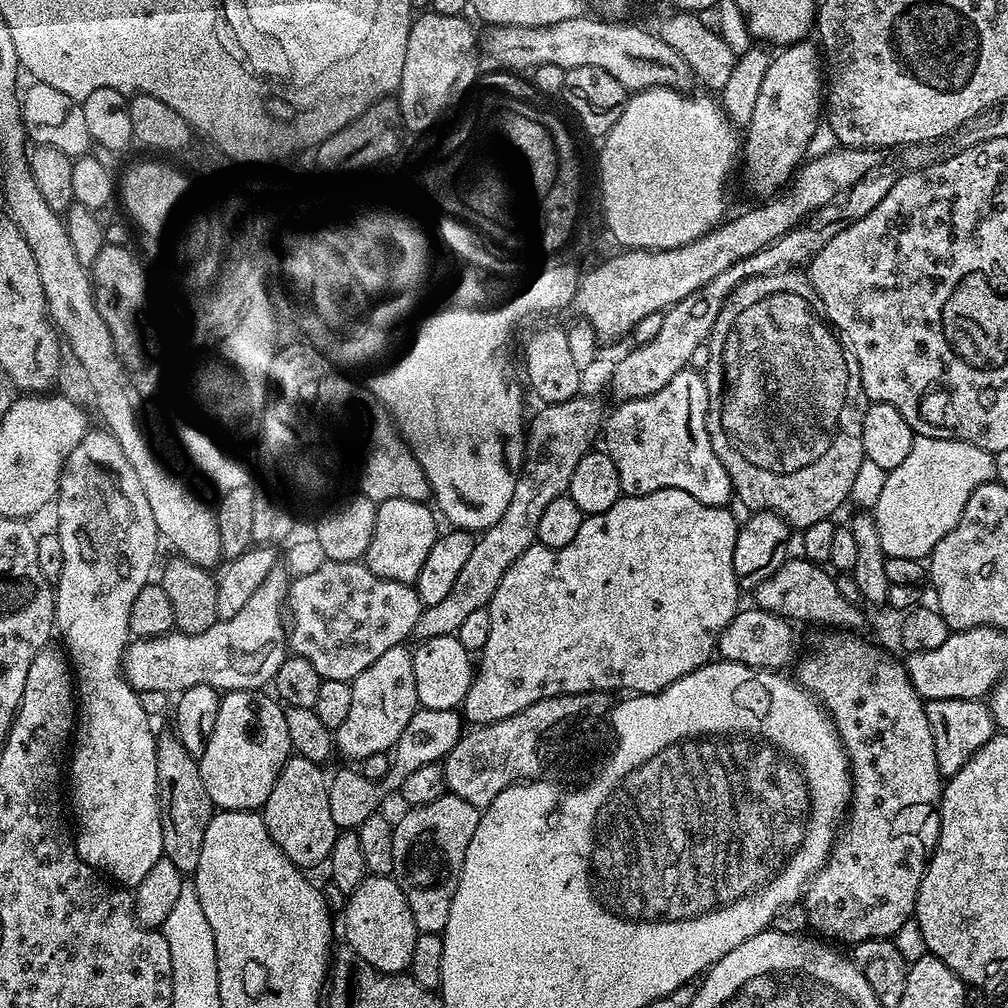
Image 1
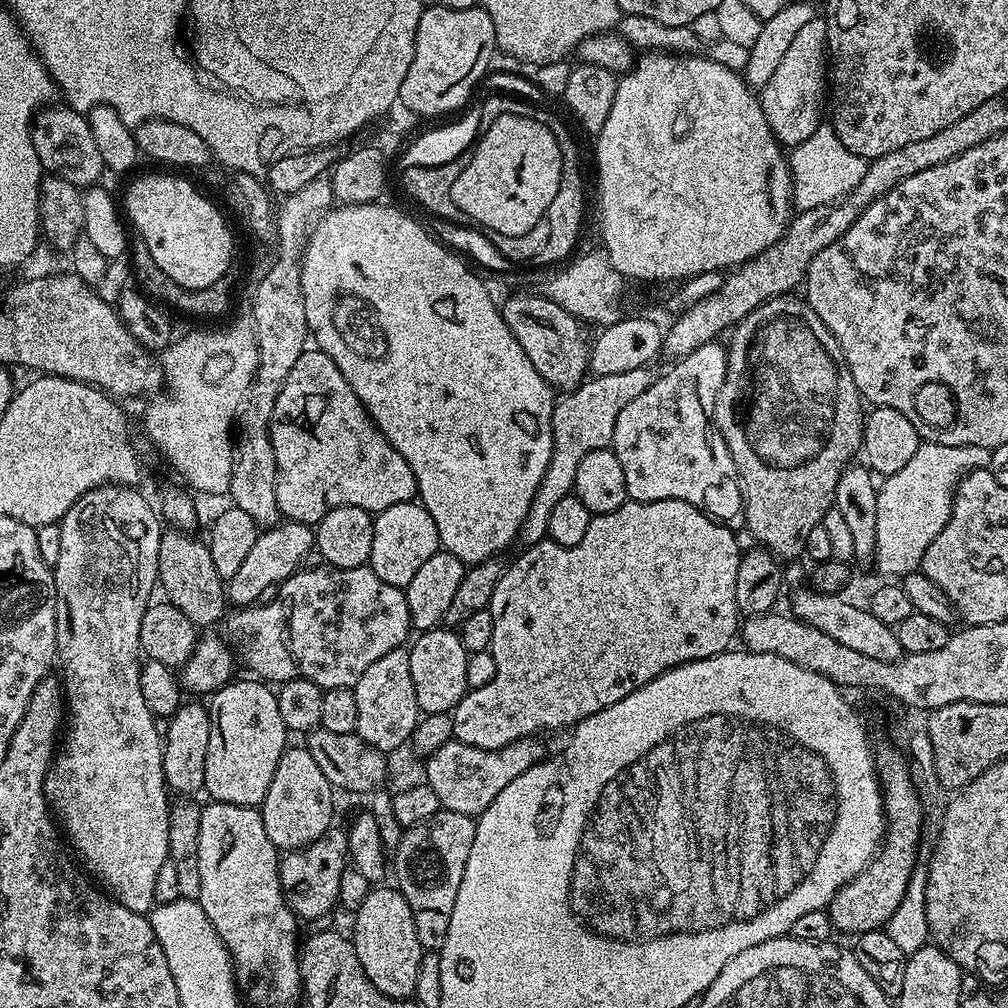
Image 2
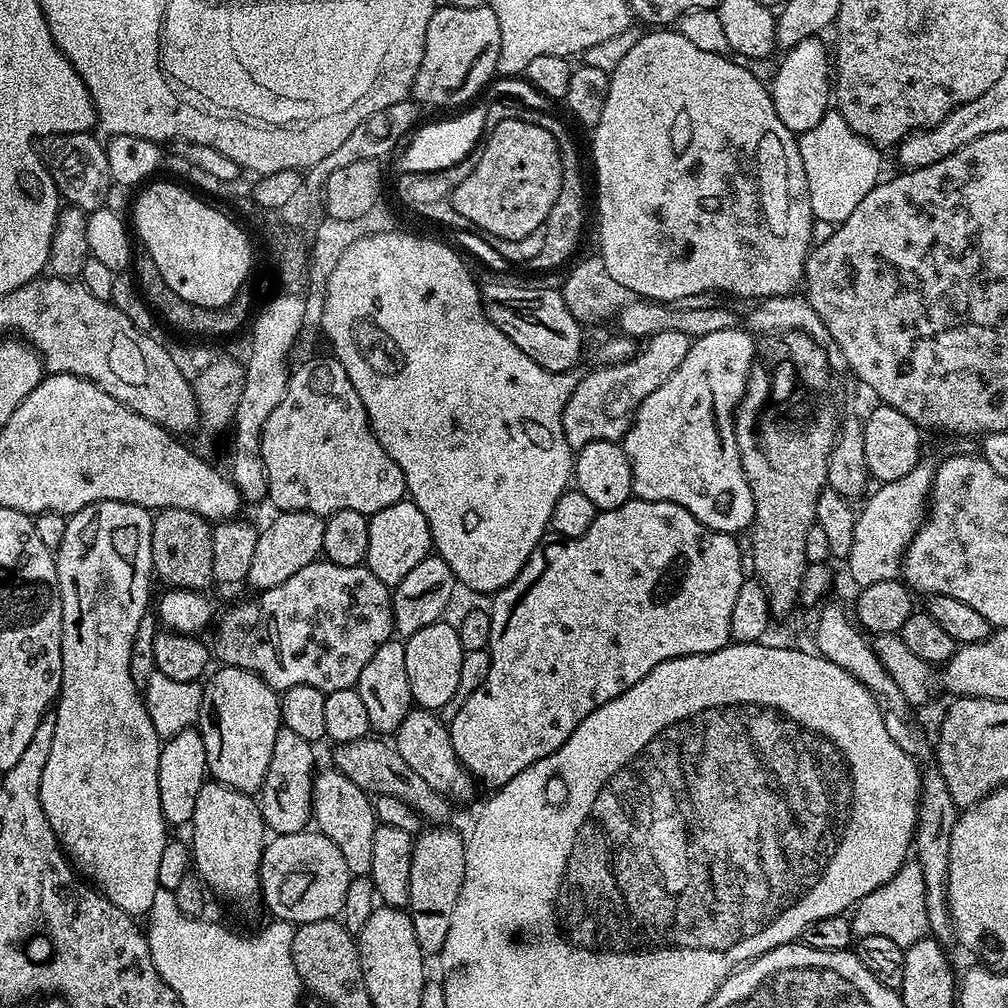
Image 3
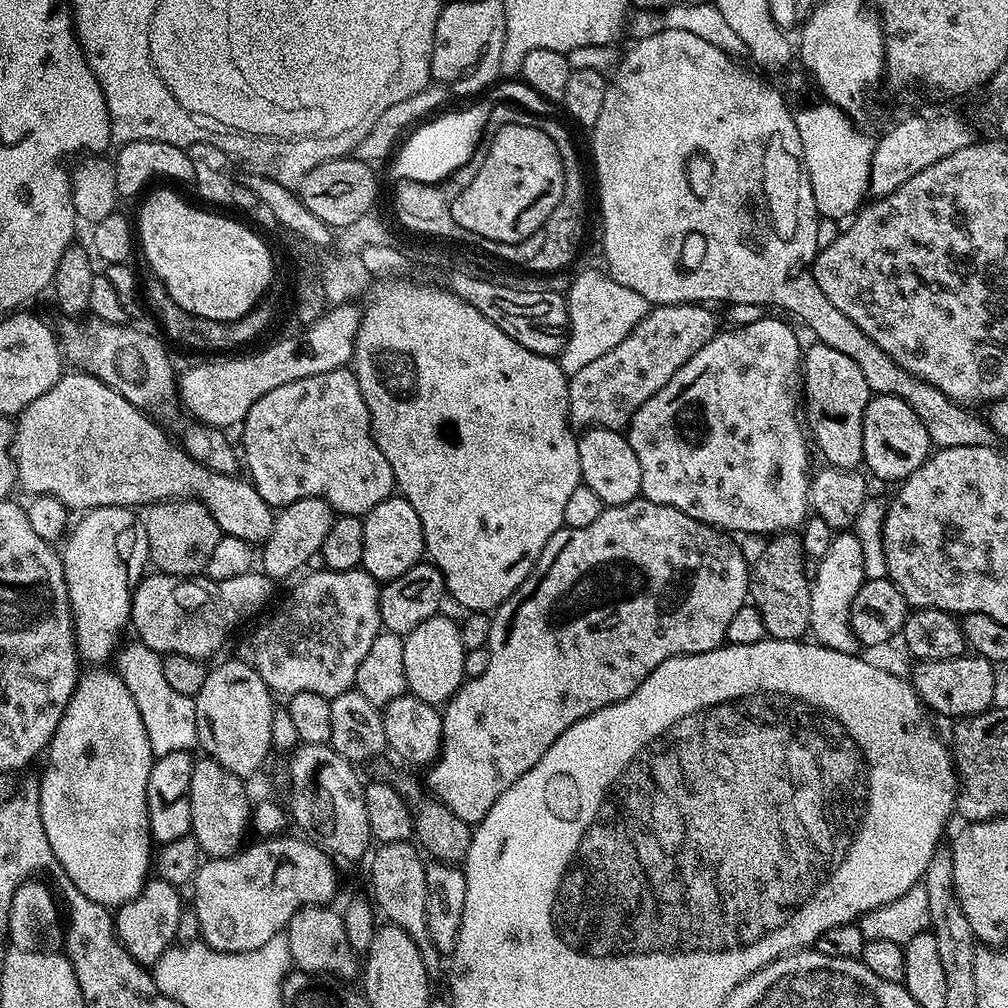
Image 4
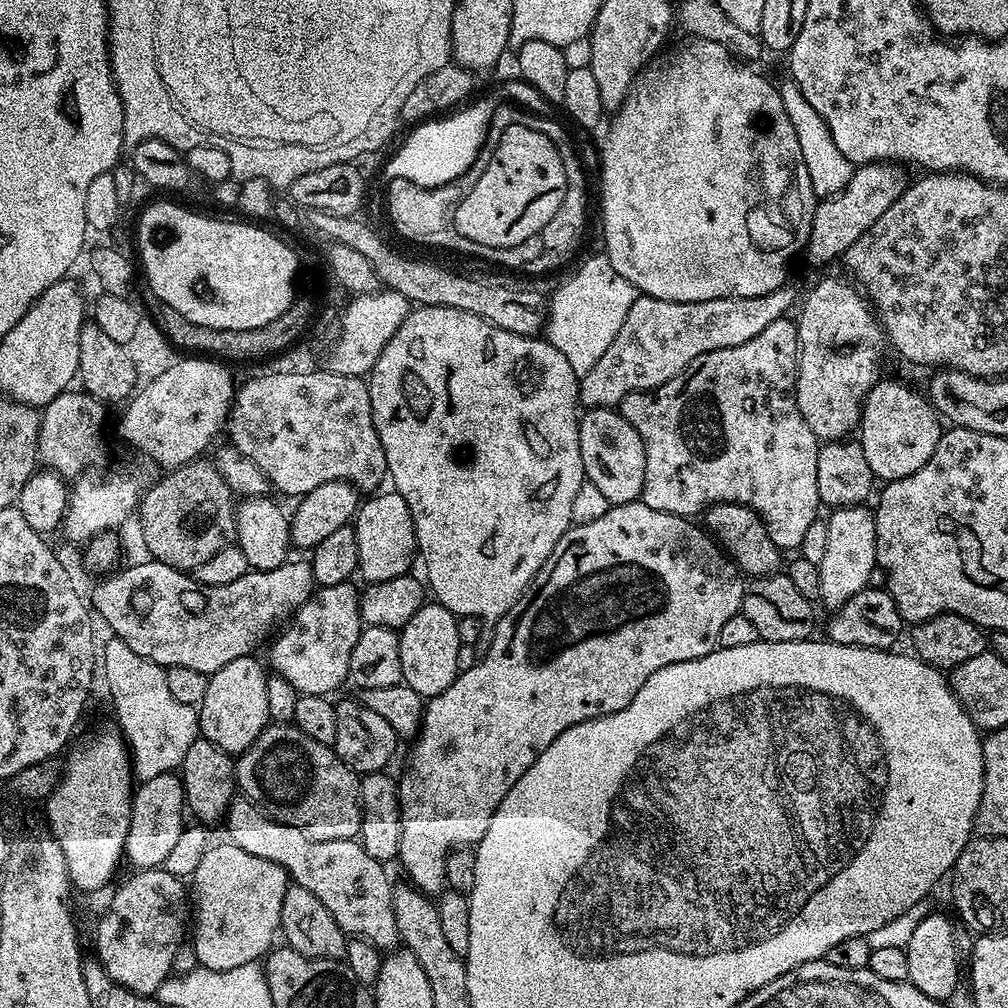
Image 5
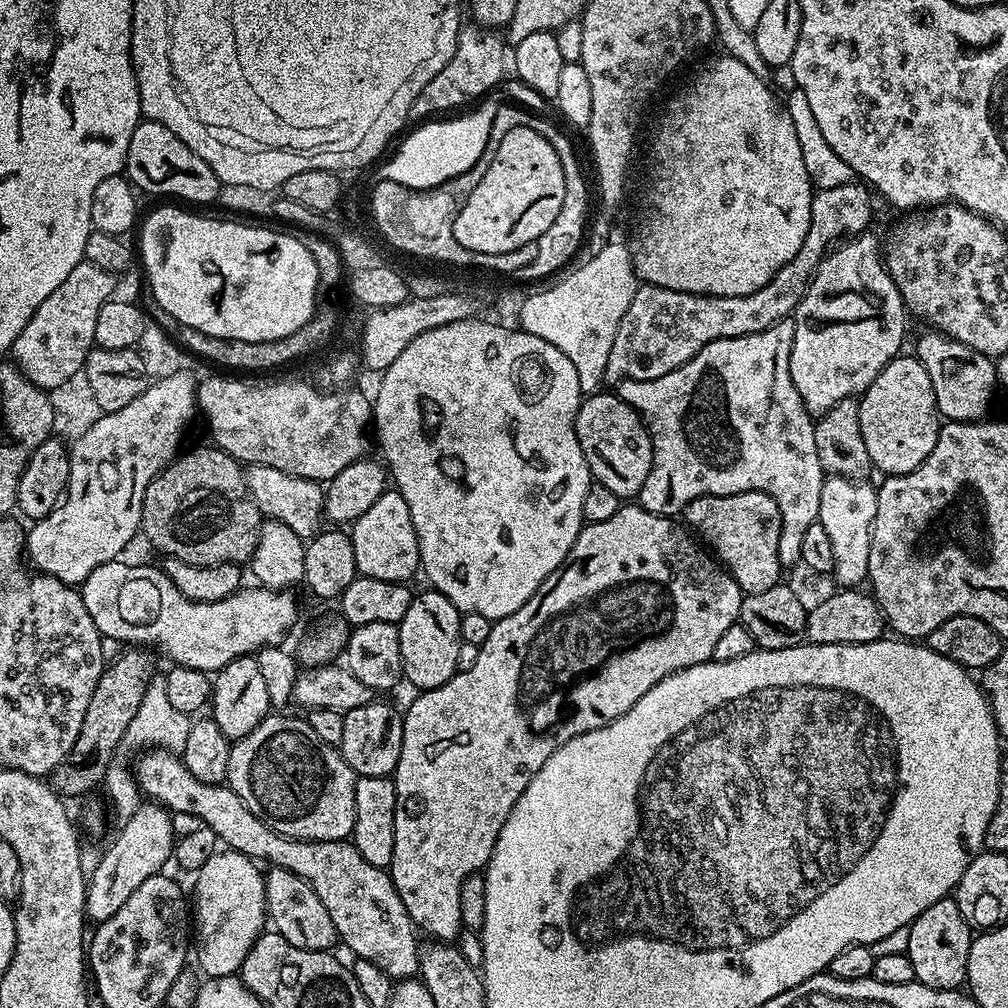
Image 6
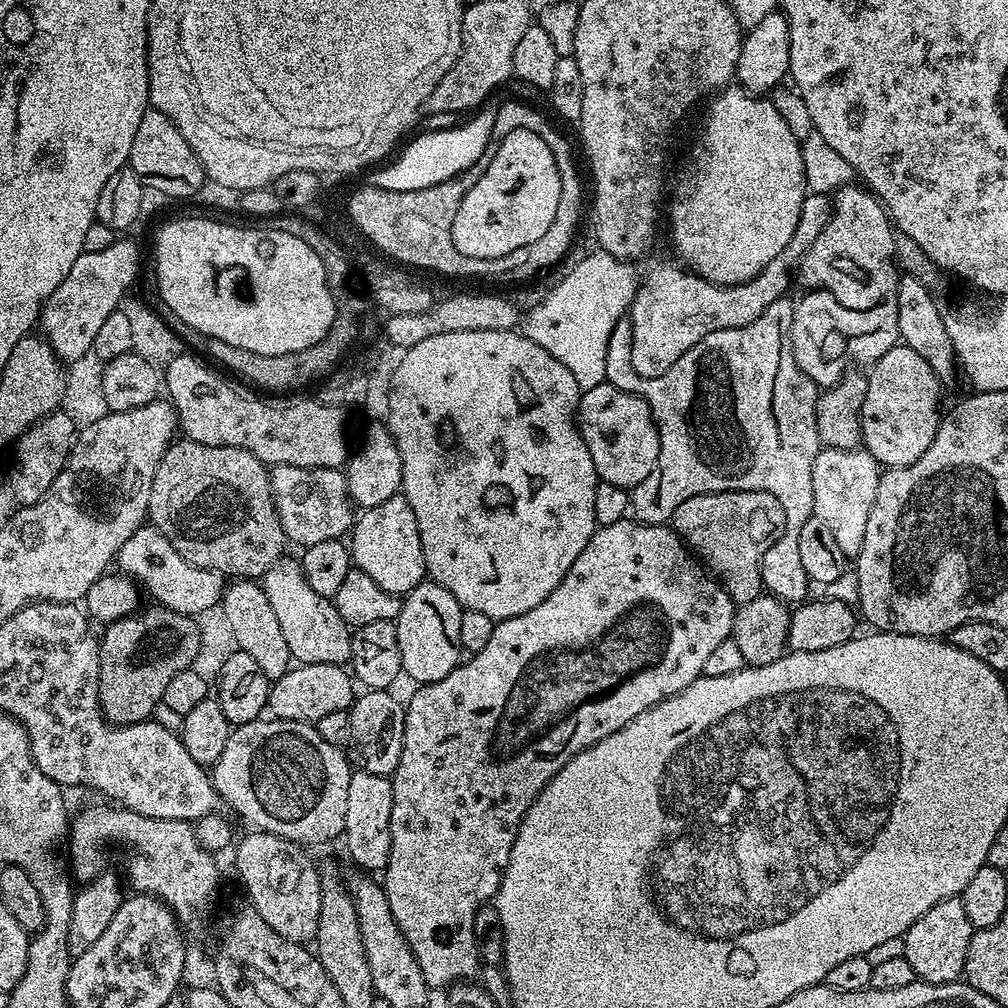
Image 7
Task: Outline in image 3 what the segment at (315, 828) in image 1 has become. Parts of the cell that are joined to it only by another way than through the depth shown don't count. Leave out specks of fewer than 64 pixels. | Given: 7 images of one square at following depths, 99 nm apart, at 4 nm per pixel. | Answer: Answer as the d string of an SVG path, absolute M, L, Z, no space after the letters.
M281 727L278 738L274 738L274 754L270 757L270 770L266 770L266 778L262 782L258 793L260 813L264 819L264 827L269 833L280 835L294 834L305 831L313 823L312 818L312 790L316 782L318 765L313 741L294 734L294 730Z

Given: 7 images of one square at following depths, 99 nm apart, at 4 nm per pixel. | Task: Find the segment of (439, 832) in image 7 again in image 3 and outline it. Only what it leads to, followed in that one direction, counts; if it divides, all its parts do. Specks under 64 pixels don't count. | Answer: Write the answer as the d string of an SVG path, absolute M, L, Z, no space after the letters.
M628 500L617 508L605 508L594 518L594 526L573 540L565 540L563 536L545 534L538 546L526 558L526 566L505 588L491 597L490 642L486 649L488 656L488 673L484 681L463 697L463 704L458 716L450 725L454 754L460 765L466 769L481 785L488 790L501 788L510 778L522 774L534 762L554 754L574 734L574 730L594 710L598 710L606 702L618 698L630 686L642 682L654 666L662 666L667 660L677 660L683 656L705 656L726 647L732 640L730 634L730 618L734 614L734 601L738 598L738 590L746 578L746 564L740 561L740 548L736 545L735 535L708 528L690 510L678 506L674 502L654 502L653 500Z

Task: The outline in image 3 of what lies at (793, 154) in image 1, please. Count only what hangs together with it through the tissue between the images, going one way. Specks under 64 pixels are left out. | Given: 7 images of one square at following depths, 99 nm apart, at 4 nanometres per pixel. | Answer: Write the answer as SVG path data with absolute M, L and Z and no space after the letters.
M811 36L798 42L797 46L787 49L774 80L770 82L772 101L778 118L798 136L817 126L830 108L832 60L829 49L827 52L822 41L821 37Z

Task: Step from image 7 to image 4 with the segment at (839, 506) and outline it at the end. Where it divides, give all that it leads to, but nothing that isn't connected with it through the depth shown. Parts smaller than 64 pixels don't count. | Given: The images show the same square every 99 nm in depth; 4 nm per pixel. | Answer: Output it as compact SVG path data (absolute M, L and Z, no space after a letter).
M844 530L833 535L830 542L830 550L815 565L816 576L811 577L810 583L810 636L815 643L821 644L824 648L838 650L842 654L856 654L861 651L860 639L854 634L850 626L850 606L854 606L854 597L858 595L858 590L864 585L865 577L863 570L862 544L855 531Z

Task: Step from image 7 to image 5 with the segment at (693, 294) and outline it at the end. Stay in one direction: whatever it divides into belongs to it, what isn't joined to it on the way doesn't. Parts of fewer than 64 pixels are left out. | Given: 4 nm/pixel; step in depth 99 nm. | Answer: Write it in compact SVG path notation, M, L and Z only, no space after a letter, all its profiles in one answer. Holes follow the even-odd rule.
M885 162L882 164L861 164L853 167L852 177L846 183L844 189L832 196L823 197L817 203L812 215L812 225L806 245L806 257L814 267L820 268L831 260L839 261L894 206L894 202L904 193L908 187L909 177L904 177L905 169L896 162ZM791 286L762 294L758 298L714 298L706 302L666 302L643 294L626 313L626 322L618 330L606 354L594 362L594 370L579 377L579 403L585 409L616 408L626 394L648 392L670 382L694 358L710 350L742 346L762 334L766 326L785 319L797 307L798 296Z

